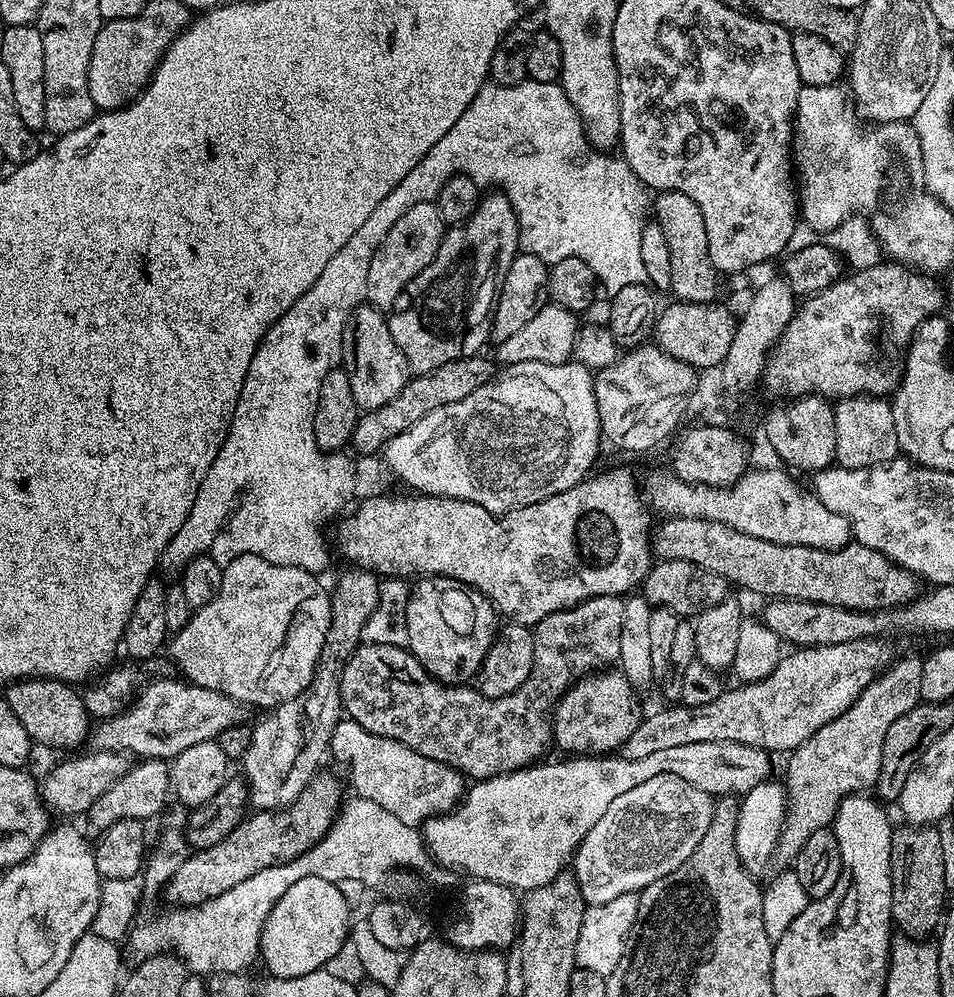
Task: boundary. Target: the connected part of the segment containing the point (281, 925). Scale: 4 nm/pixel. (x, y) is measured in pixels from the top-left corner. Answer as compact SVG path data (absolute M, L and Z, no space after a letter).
M306 875L298 878L294 886L278 898L278 902L270 910L266 922L262 926L260 935L260 960L265 964L268 974L273 979L289 980L290 978L304 977L311 972L321 971L340 952L340 947L345 947L350 930L350 908L345 894L337 887L338 884L325 876Z

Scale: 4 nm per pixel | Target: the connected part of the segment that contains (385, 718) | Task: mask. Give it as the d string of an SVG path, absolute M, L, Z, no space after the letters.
M595 596L539 620L534 626L534 666L530 670L530 678L526 678L526 682L510 694L498 698L484 696L479 687L464 682L436 679L407 647L361 643L342 674L340 702L343 711L352 715L351 723L355 727L370 730L370 734L382 738L394 738L426 758L448 764L465 777L473 776L473 781L521 772L523 768L543 761L548 747L553 747L554 713L568 689L601 670L611 669L619 661L623 613L621 597Z

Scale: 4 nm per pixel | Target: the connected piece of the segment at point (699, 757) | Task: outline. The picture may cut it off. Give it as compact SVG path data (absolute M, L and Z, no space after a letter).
M690 742L686 746L670 746L670 750L658 750L654 755L648 755L650 766L654 770L654 775L670 772L678 774L680 778L686 778L688 782L698 786L700 790L706 790L714 798L732 798L737 794L745 794L753 790L760 783L766 783L773 775L772 757L767 748L758 746L746 746L742 742Z

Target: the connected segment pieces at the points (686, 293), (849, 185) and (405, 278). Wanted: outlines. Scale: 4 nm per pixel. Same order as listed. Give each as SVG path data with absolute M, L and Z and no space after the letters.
M664 190L656 200L655 223L662 230L662 238L666 238L666 250L670 252L670 292L677 301L686 303L710 303L717 299L716 267L710 262L710 250L706 238L706 222L702 218L702 210L698 210L698 202L694 198L686 198L686 194Z
M839 83L830 86L804 86L801 87L796 103L794 117L794 172L798 177L798 212L803 223L811 225L830 225L833 221L840 220L848 207L865 205L873 200L876 181L873 169L877 167L881 158L887 157L887 152L901 152L908 156L919 153L920 143L916 141L916 134L912 131L911 123L893 122L881 124L880 132L868 132L860 136L856 129L858 112L850 99L849 93L840 89Z
M423 200L418 202L418 206L410 206L410 210L406 210L398 222L394 222L383 246L370 262L370 274L366 278L367 303L373 308L391 310L402 290L406 290L406 286L410 286L410 282L414 282L414 278L418 278L418 274L430 266L434 254L438 254L438 246L444 241L445 231L444 215L440 212L439 203Z

